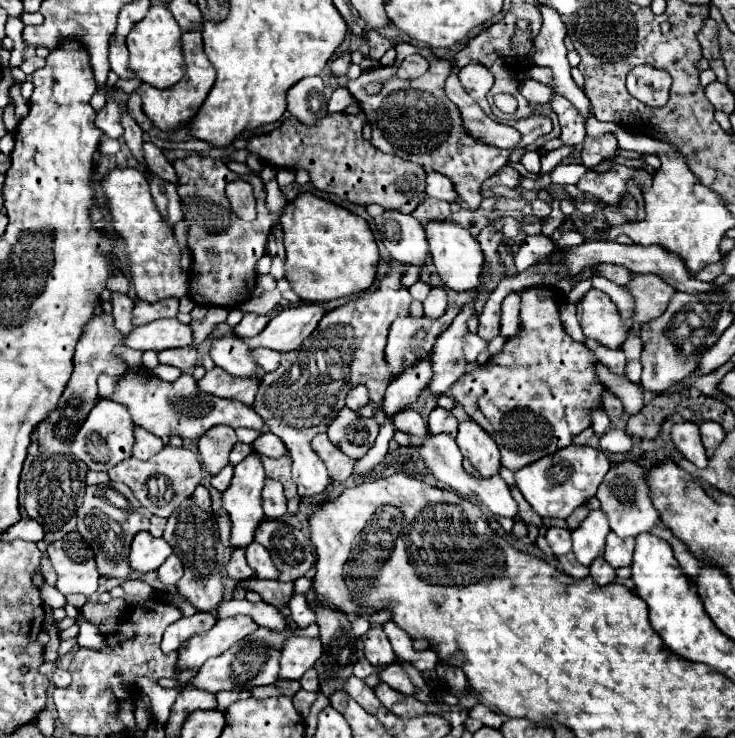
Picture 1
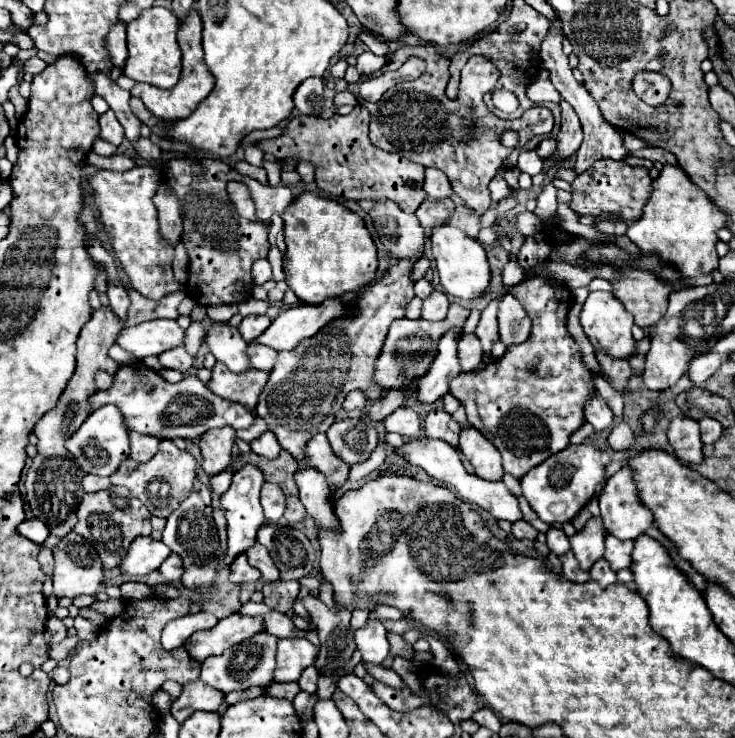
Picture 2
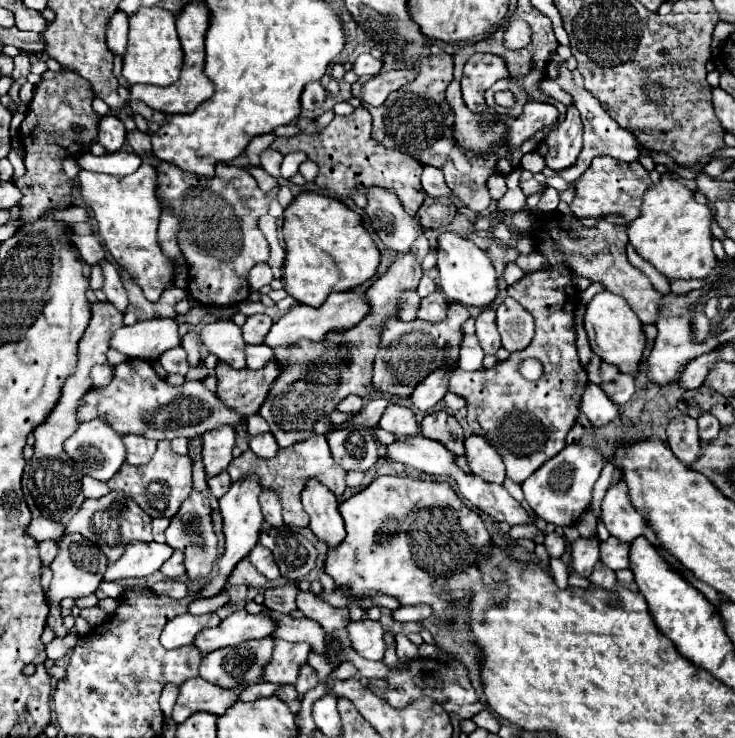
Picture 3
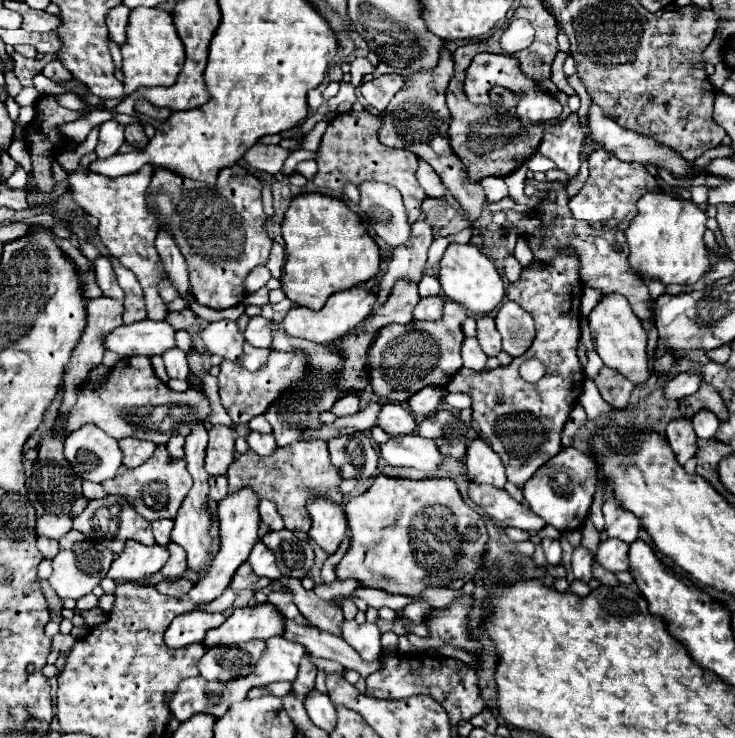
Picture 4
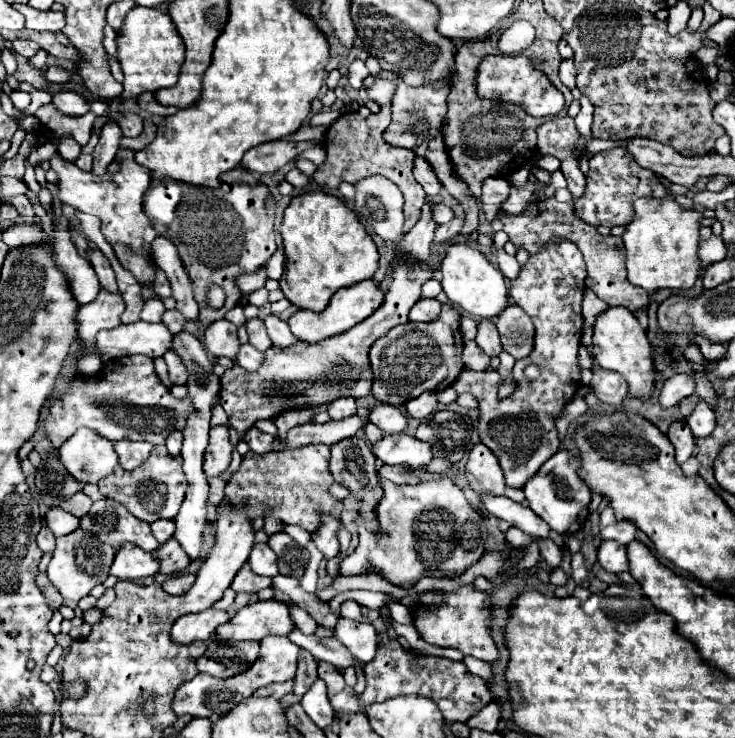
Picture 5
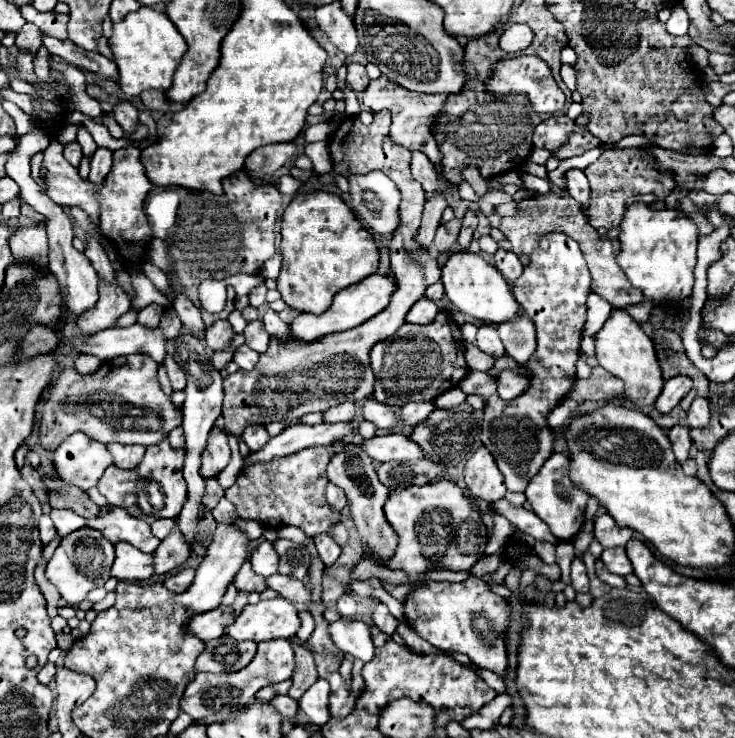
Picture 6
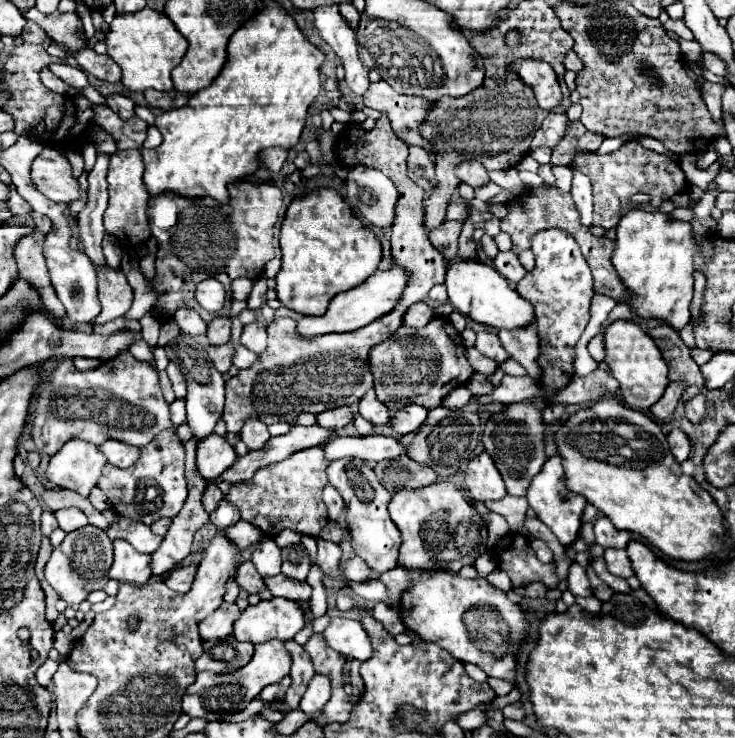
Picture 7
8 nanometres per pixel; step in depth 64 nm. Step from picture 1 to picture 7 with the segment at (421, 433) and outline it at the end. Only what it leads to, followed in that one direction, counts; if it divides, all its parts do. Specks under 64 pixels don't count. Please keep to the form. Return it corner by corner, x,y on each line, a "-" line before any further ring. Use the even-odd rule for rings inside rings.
372,388
362,396
362,400
358,402
360,410
358,414
362,418
366,418
368,422
380,426
380,424
390,424
390,412
386,408
386,404
382,404
380,400
376,400
376,394
372,392

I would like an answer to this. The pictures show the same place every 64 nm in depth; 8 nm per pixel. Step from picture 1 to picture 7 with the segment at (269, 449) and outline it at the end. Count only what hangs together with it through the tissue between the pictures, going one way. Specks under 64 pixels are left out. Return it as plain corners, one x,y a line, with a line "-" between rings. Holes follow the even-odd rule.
248,420
248,424
244,424
244,428
240,430
240,438
250,450
258,450
268,442
270,432
268,432
268,426
264,422

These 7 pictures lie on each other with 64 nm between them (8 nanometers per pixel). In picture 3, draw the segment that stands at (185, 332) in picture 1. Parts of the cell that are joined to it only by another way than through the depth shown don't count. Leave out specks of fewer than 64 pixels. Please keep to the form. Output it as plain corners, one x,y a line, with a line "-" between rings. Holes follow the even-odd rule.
146,320
132,326
120,326
110,346
128,358
154,360
162,352
180,346
178,324
174,320

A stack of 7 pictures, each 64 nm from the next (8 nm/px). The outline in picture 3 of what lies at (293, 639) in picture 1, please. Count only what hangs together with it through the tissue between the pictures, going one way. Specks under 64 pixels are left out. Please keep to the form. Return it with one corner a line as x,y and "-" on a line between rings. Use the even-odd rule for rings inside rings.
274,638
272,660
268,660
268,668
264,668
264,682
278,684
294,684
300,672
300,666
306,662
310,654
310,646
304,642
284,642

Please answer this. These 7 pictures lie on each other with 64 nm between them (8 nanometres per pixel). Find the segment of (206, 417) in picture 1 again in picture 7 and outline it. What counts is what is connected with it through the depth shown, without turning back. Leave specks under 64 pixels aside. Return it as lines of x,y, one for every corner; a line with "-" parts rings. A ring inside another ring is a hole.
124,352
108,362
102,362
94,370
76,370
72,360
66,360
54,368
46,382
36,386
32,396
32,424
30,434
36,448
48,456
54,456
62,444
72,438
88,440
90,444
102,444
104,440
120,440
130,446
144,446
150,444
162,430
170,428
170,408
162,396
158,374
152,364
136,360
130,352

